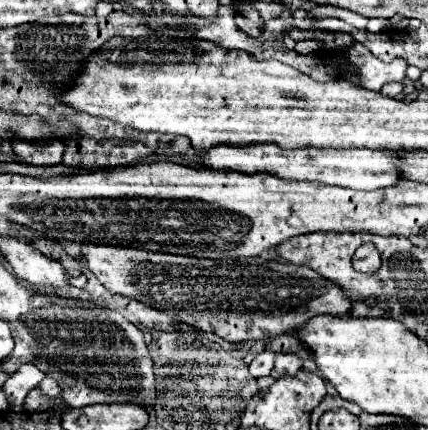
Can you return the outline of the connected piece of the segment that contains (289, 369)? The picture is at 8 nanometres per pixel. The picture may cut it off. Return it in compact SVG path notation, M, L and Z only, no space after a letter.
M277 353L273 371L277 371L277 375L295 375L301 369L301 365L303 365L303 361L301 361L299 355L295 355L295 353Z

